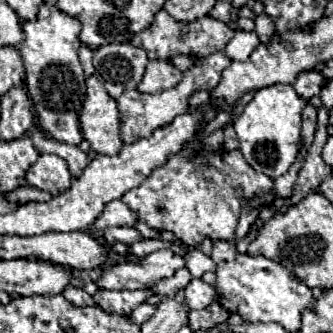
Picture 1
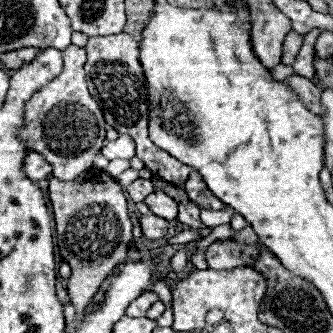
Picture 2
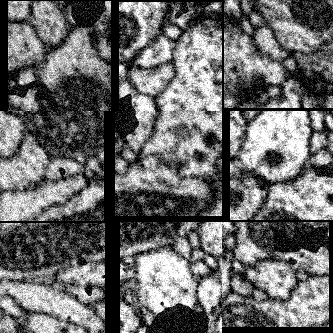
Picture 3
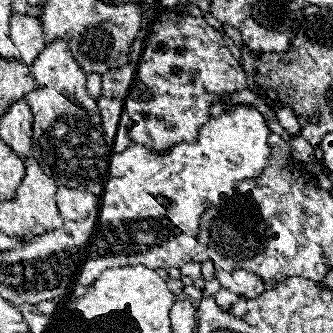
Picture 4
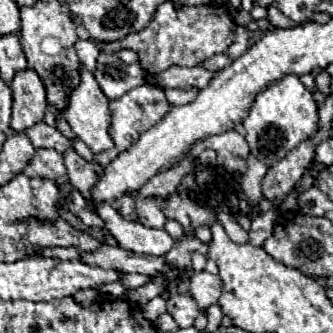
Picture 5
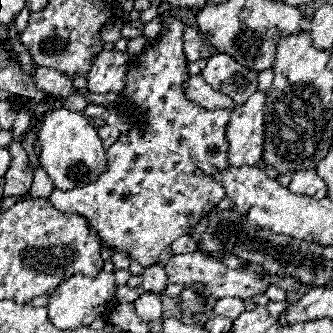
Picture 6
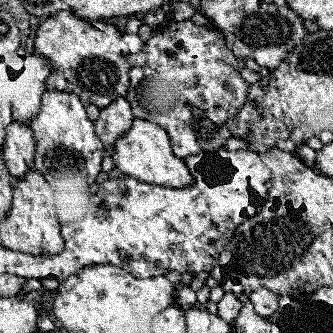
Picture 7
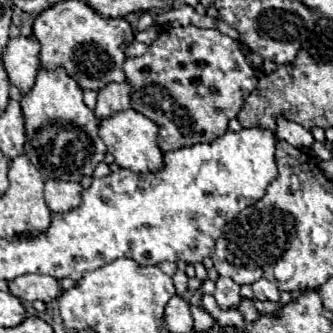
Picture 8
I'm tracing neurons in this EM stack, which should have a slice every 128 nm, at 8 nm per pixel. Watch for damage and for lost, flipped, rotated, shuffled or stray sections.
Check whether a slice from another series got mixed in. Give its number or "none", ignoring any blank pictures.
2

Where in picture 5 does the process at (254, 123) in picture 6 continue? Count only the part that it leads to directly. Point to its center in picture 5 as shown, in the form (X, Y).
(87, 111)

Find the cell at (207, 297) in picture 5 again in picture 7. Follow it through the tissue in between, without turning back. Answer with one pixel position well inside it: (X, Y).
(170, 326)

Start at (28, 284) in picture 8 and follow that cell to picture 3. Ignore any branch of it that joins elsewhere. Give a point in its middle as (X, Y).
(90, 274)

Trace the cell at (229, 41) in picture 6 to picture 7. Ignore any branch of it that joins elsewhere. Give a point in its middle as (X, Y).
(93, 63)

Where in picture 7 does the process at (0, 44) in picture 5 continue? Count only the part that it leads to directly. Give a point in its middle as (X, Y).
(18, 151)

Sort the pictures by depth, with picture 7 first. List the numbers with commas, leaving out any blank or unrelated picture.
7, 8, 4, 3, 6, 1, 5

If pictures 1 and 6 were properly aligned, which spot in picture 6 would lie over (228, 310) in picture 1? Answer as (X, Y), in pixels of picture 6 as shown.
(110, 317)

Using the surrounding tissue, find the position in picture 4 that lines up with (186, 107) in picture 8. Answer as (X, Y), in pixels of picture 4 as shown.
(167, 97)

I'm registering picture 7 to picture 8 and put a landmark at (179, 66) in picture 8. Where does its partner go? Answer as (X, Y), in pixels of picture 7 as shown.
(172, 64)

